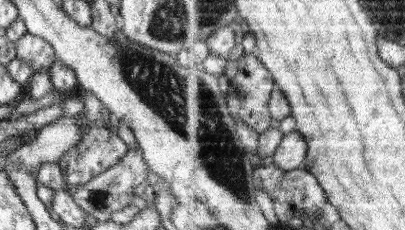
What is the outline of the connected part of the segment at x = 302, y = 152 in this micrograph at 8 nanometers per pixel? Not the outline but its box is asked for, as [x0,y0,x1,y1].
[274,130,310,170]

